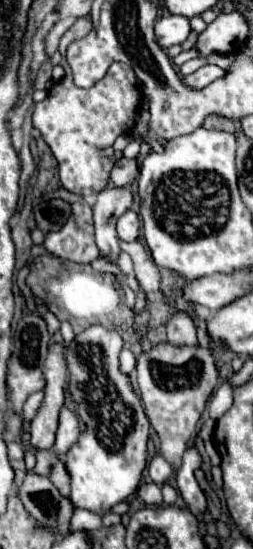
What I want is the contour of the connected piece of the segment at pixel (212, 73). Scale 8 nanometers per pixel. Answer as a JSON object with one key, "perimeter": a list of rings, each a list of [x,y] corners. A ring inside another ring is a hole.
{"perimeter":[[[202,65],[192,75],[182,77],[182,83],[190,89],[202,89],[202,87],[210,85],[212,81],[216,81],[218,77],[222,77],[222,75],[224,75],[224,69],[220,69],[218,65]]]}

